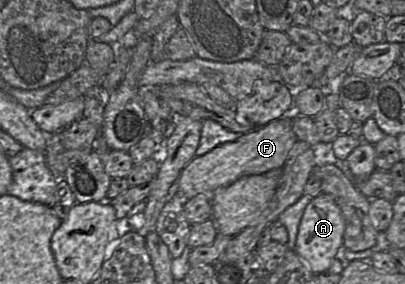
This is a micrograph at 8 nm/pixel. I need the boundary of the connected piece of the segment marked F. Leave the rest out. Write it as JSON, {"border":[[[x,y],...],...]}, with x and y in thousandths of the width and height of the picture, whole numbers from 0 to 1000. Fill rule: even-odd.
{"border":[[[691,415],[632,447],[575,500],[546,507],[499,549],[481,549],[442,620],[440,676],[464,704],[489,683],[523,701],[533,665],[565,655],[598,623],[696,592],[733,493],[716,415]]]}

